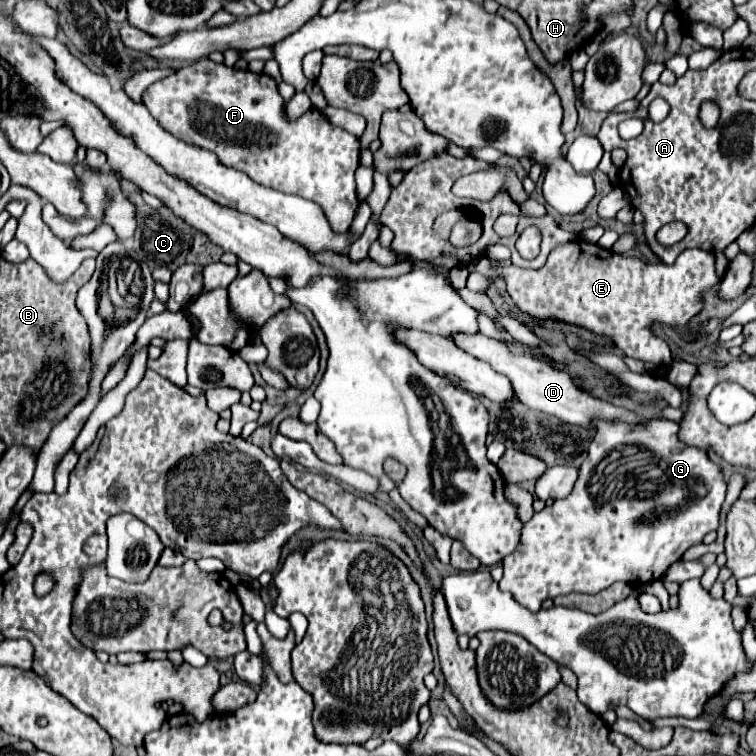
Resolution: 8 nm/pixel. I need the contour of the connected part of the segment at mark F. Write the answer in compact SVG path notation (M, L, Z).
M198 59L178 69L174 75L152 83L142 93L142 103L156 119L160 119L160 125L164 125L166 131L172 131L172 135L184 139L186 143L194 143L214 151L222 165L246 173L252 181L264 187L282 193L292 193L318 203L332 231L346 233L348 227L352 225L360 205L354 183L354 171L358 167L358 155L360 155L358 137L350 135L340 127L330 125L322 117L322 113L314 107L298 121L290 123L282 109L282 97L278 93L278 87L276 83L272 83L272 79L268 79L268 75L264 73L256 75L250 71L226 67L224 63L214 63L210 59Z

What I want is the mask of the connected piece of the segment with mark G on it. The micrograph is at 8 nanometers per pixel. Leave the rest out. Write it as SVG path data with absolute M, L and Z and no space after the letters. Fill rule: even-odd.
M650 419L648 423L636 427L598 421L596 437L590 443L588 457L580 467L572 493L534 513L534 517L526 523L520 551L514 551L514 555L508 555L502 561L504 577L500 581L500 589L510 591L516 601L530 611L540 611L544 601L572 591L598 593L616 581L638 585L650 583L660 579L686 549L700 545L706 533L716 531L718 513L726 497L726 481L706 451L682 445L676 433L678 425L668 419ZM602 477L614 479L614 493L608 499L602 499ZM656 513L662 513L660 519L654 519ZM644 517L652 519L652 525L642 523Z

